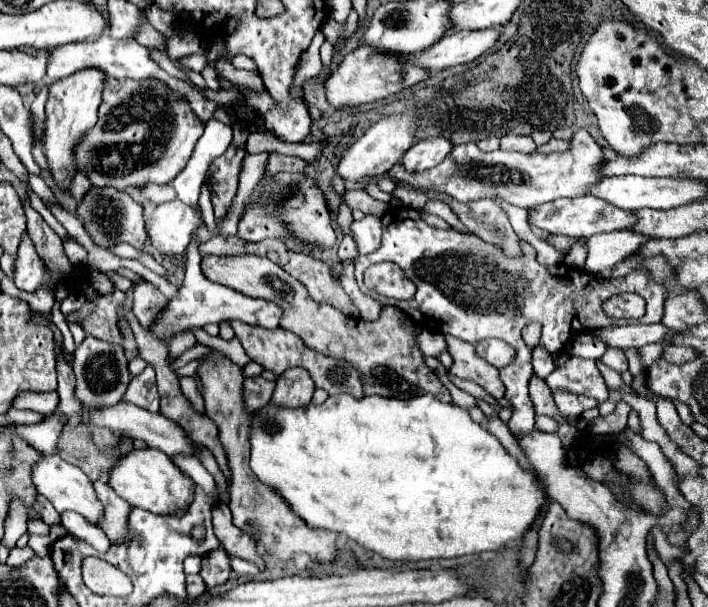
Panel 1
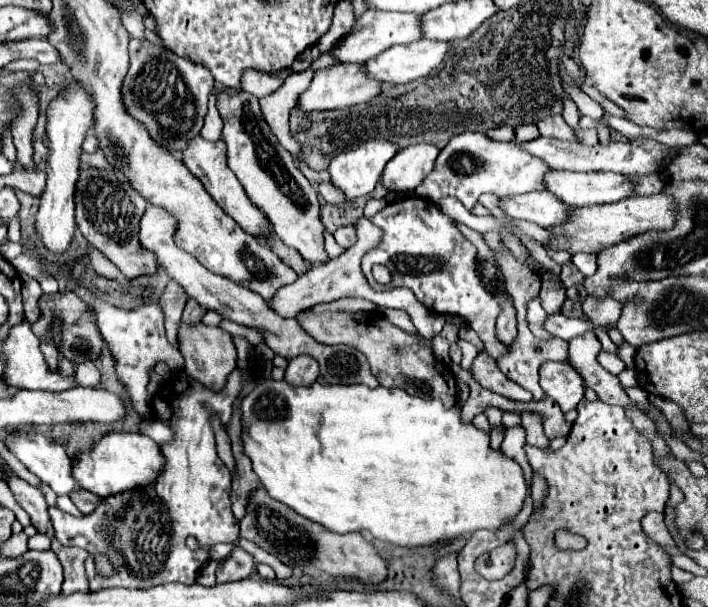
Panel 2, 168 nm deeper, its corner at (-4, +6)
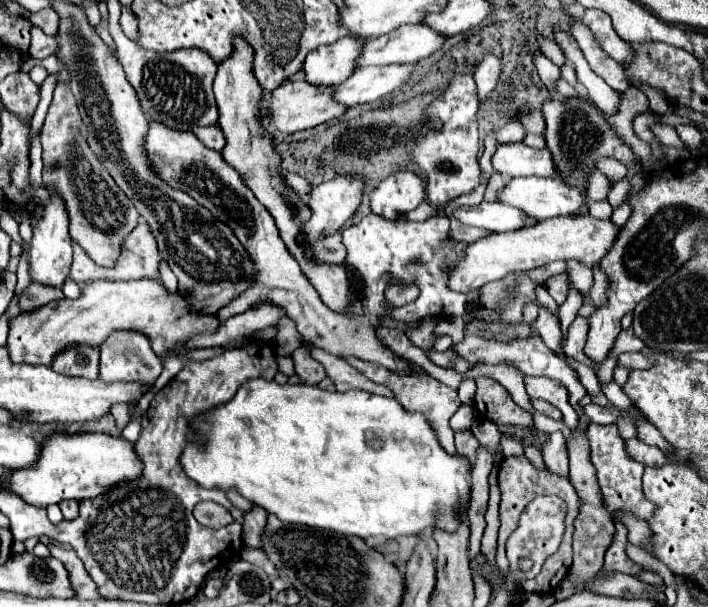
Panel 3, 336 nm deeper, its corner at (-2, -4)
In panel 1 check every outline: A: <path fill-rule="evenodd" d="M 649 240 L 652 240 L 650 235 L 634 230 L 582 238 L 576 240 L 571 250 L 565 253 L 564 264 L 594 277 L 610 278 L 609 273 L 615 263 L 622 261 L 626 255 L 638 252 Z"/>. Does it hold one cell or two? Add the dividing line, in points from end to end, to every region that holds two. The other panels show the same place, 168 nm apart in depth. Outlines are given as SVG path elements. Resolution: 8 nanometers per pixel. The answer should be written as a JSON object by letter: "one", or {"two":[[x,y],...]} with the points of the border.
{"A":{"two":[[580,239],[585,246],[587,254],[583,270]]}}

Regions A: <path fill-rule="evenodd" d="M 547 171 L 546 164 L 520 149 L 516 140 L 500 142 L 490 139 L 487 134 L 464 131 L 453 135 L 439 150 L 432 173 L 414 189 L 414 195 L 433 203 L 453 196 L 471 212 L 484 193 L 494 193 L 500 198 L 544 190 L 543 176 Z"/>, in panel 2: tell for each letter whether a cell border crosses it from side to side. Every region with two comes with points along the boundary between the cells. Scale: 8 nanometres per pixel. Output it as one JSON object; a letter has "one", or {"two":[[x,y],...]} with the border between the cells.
{"A":"one"}

